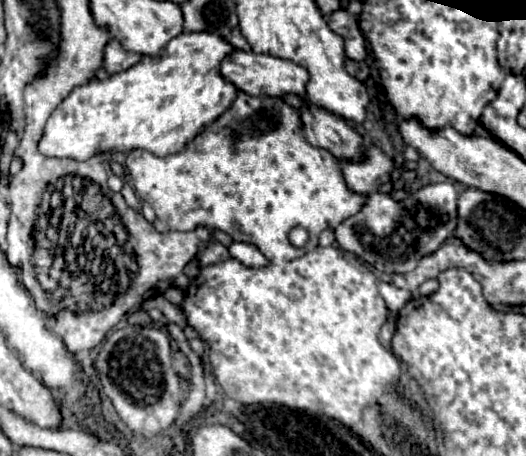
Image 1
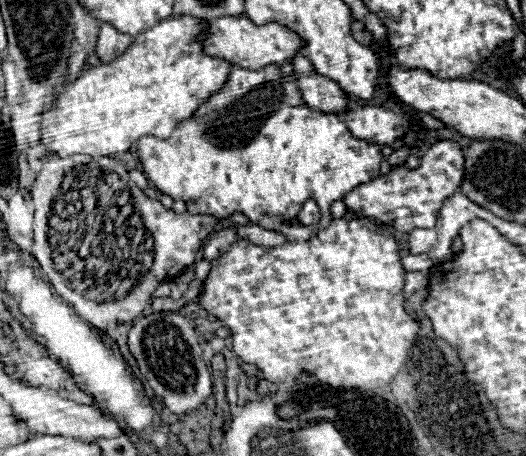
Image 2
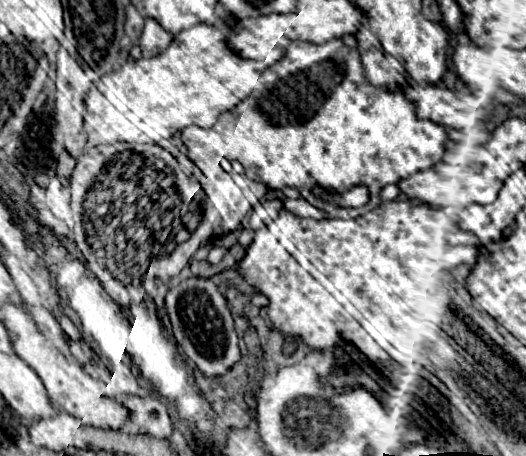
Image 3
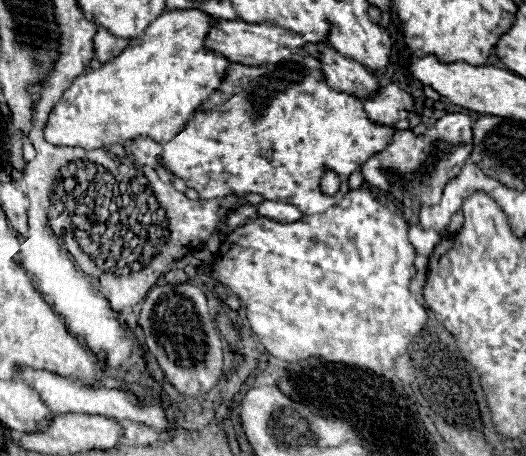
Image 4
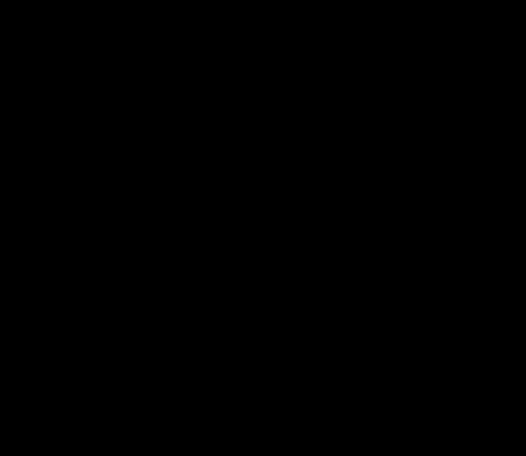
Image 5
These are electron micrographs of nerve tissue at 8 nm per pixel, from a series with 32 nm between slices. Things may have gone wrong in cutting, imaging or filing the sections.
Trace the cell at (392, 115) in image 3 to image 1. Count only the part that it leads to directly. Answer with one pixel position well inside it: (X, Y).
(254, 183)

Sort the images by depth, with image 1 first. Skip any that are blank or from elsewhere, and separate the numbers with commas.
1, 4, 2, 3

